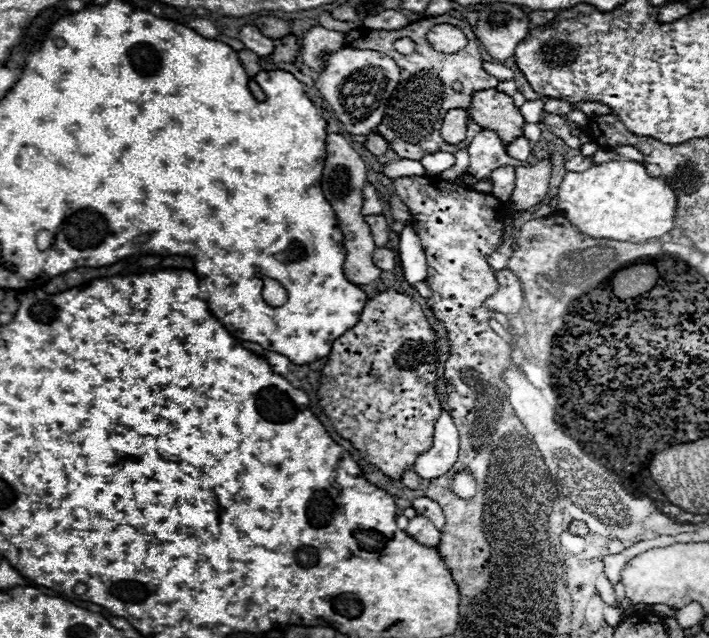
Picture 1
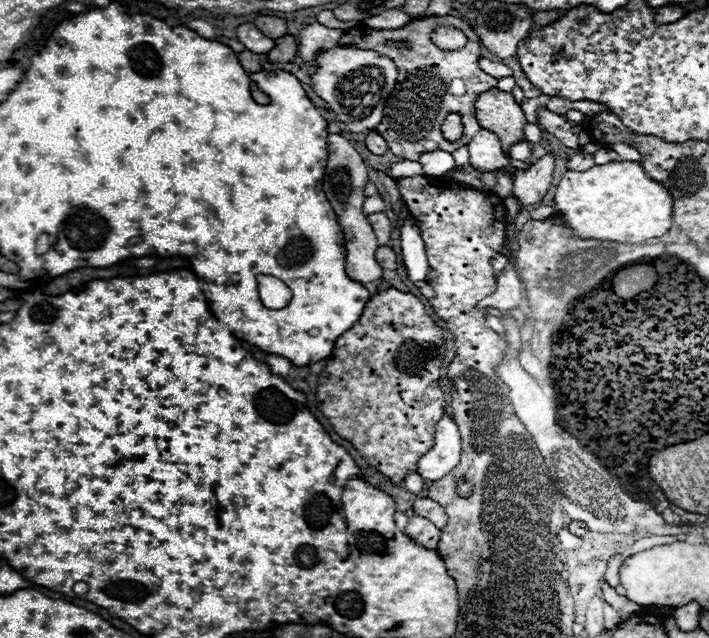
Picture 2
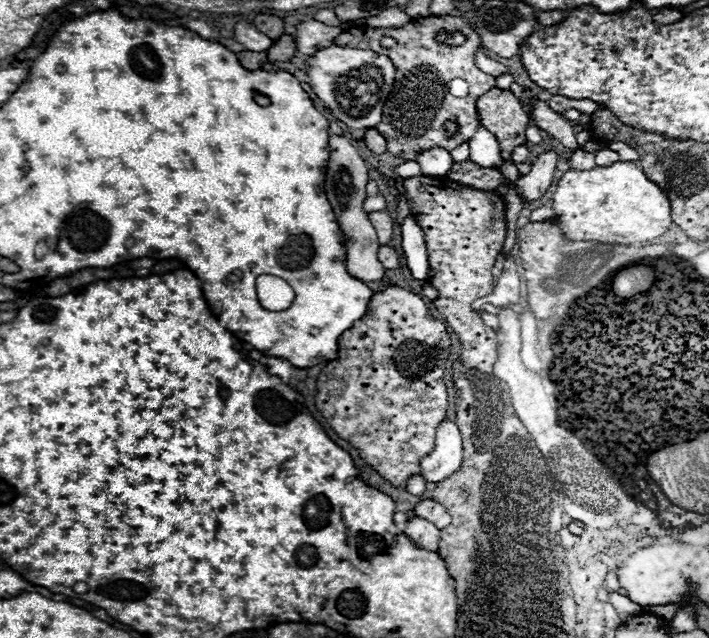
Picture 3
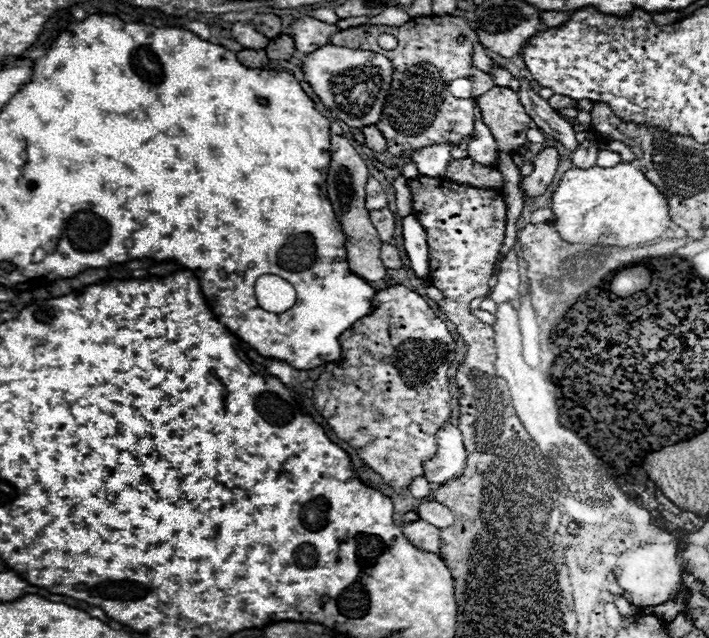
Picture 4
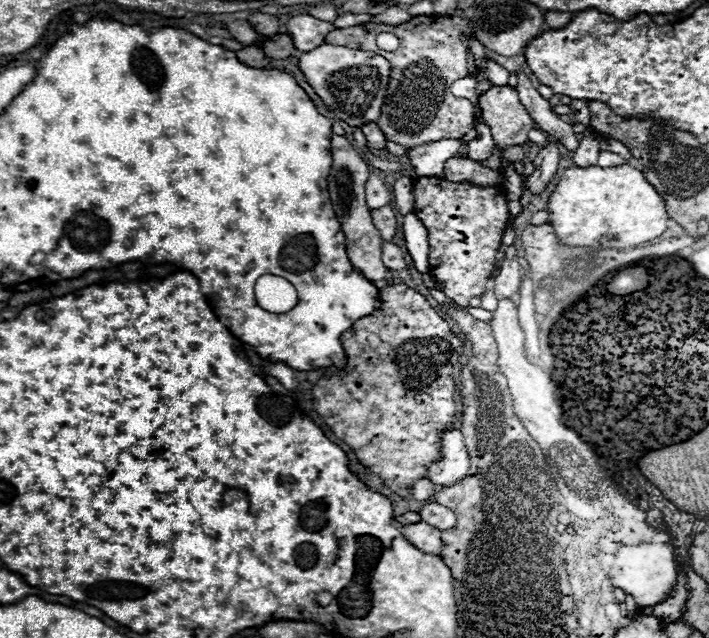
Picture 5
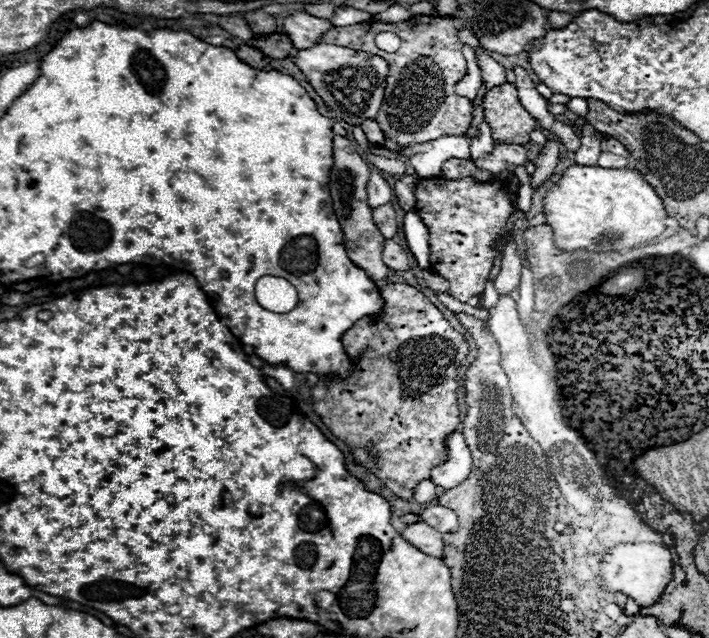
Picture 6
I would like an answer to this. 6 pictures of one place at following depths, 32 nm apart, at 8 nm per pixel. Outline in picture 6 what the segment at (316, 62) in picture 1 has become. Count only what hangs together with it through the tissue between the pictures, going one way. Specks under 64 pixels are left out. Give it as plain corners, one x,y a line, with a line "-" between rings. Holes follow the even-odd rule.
296,12
296,14
282,20
284,34
288,34
292,44
300,50
318,44
318,36
322,32
326,32
326,28
330,28
330,26
332,26
330,20
316,18
308,12

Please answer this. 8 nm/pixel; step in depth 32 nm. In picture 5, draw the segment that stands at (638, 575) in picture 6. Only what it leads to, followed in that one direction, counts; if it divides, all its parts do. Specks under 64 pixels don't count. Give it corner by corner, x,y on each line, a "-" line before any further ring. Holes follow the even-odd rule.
644,542
638,546
624,546
616,552
616,560
612,568
608,568
608,580
612,586
622,588
626,594
634,598
638,606
654,606
656,602
662,602
668,590
676,582
676,568
678,562
674,558
674,548
670,544
652,544
-
634,572
634,574
626,574

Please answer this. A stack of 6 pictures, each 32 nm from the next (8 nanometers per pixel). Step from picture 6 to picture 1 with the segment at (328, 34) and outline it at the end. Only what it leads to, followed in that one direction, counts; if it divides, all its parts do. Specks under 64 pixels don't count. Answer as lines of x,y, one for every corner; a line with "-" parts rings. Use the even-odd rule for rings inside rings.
442,14
442,16
430,16
430,18
410,22
408,26
404,26
400,30
358,28
358,30
350,30
348,34
344,34
344,44
350,48
368,48
368,50
388,54
390,58
396,60
396,64
400,68
400,82
398,82
392,98
388,100
380,126
376,128
376,132
382,134
382,138
386,138
386,142
408,142
412,146
412,154
398,154
398,156
410,158
410,160
420,160
422,156
432,154
432,152
458,152
462,148
468,148
472,138
482,130
474,120
468,118
468,132
460,144
448,144
440,136
440,126
442,126
442,120
448,110
452,110
452,108
468,110
472,104
474,92
496,88
496,84
498,84
496,78
492,78
488,72
484,72
482,60
480,60
478,38
464,20
452,18
450,14
-
436,24
452,24
456,28
460,28
466,34
468,44
460,52
454,52
454,54
436,52
426,40
426,32
-
398,38
410,38
414,42
416,50
410,56
396,52
392,44
-
454,80
460,80
464,86
464,90
460,94
456,94
452,90

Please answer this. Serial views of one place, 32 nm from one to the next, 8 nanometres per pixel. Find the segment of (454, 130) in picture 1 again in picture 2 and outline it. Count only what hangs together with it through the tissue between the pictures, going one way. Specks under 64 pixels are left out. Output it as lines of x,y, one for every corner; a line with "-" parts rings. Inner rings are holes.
450,114
450,118
446,120
446,124
442,126
442,132
446,134
446,140
458,140
462,134
462,124
458,114

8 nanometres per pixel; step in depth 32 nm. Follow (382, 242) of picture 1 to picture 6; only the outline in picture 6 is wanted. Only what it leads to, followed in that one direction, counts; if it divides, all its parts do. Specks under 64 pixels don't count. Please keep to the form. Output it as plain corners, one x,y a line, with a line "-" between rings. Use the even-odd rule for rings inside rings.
390,202
384,204
384,206
378,206
378,208
372,210
372,216
374,216
374,224
382,232
382,236
386,240
390,240
396,234
396,230
398,230
398,220
396,220
394,206

